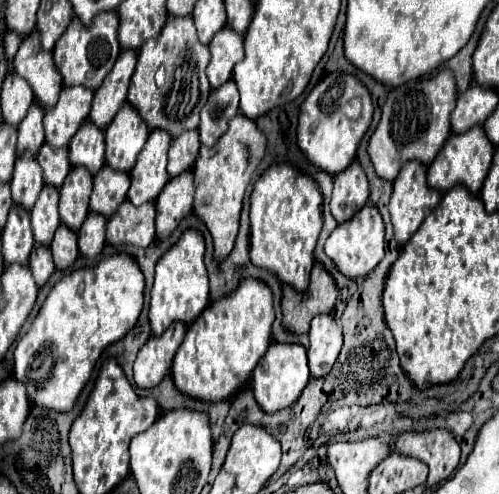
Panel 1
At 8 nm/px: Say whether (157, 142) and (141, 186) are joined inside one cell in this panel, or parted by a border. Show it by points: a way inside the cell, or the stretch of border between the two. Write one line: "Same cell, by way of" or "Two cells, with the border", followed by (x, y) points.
Same cell, by way of (143, 169)

